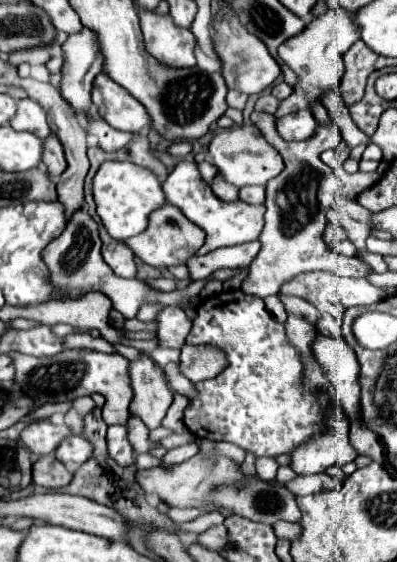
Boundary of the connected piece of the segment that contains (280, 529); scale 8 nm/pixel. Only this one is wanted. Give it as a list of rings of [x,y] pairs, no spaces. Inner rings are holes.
[[[291,522],[291,524],[275,524],[273,530],[275,530],[275,536],[277,536],[277,538],[289,540],[291,544],[293,544],[293,542],[299,538],[299,534],[301,534],[301,526],[299,526],[297,522]]]

